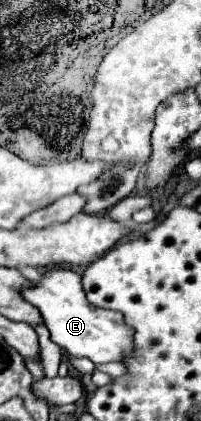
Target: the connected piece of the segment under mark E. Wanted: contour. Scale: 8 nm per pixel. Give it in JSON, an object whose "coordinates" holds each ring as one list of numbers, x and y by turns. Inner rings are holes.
{"coordinates":[[49,269,37,287,25,289,23,295,41,311,51,339,71,357,87,357,93,363,109,363,123,361,133,351,133,329,125,325,123,313,91,305,85,297,79,273,73,273,71,269]]}

